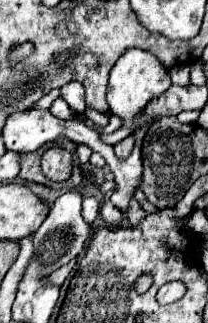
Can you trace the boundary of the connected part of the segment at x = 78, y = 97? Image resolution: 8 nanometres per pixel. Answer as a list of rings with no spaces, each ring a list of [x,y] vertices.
[[[70,82],[70,84],[62,86],[60,92],[62,92],[62,98],[66,100],[66,104],[74,112],[84,114],[84,110],[86,110],[86,104],[84,104],[84,86],[80,82]]]

